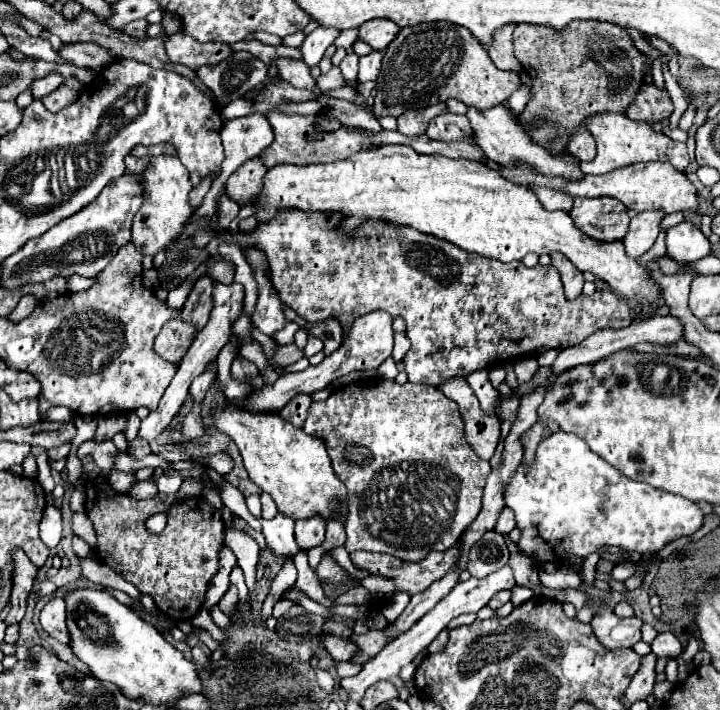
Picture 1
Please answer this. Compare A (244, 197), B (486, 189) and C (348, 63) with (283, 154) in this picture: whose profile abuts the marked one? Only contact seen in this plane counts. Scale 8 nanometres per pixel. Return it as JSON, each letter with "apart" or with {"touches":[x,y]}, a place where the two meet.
{"A":{"touches":[262,162]},"B":{"touches":[322,163]},"C":"apart"}

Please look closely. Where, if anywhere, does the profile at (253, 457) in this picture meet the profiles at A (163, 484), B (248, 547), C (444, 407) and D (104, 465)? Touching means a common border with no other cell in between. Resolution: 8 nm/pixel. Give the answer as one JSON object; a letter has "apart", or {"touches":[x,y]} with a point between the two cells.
{"A":"apart","B":"apart","C":{"touches":[332,469]},"D":"apart"}

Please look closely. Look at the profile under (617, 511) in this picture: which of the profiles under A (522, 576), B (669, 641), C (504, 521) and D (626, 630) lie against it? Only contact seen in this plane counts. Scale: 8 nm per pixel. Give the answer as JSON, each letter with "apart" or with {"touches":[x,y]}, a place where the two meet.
{"A":{"touches":[525,555]},"B":"apart","C":{"touches":[513,514]},"D":"apart"}

